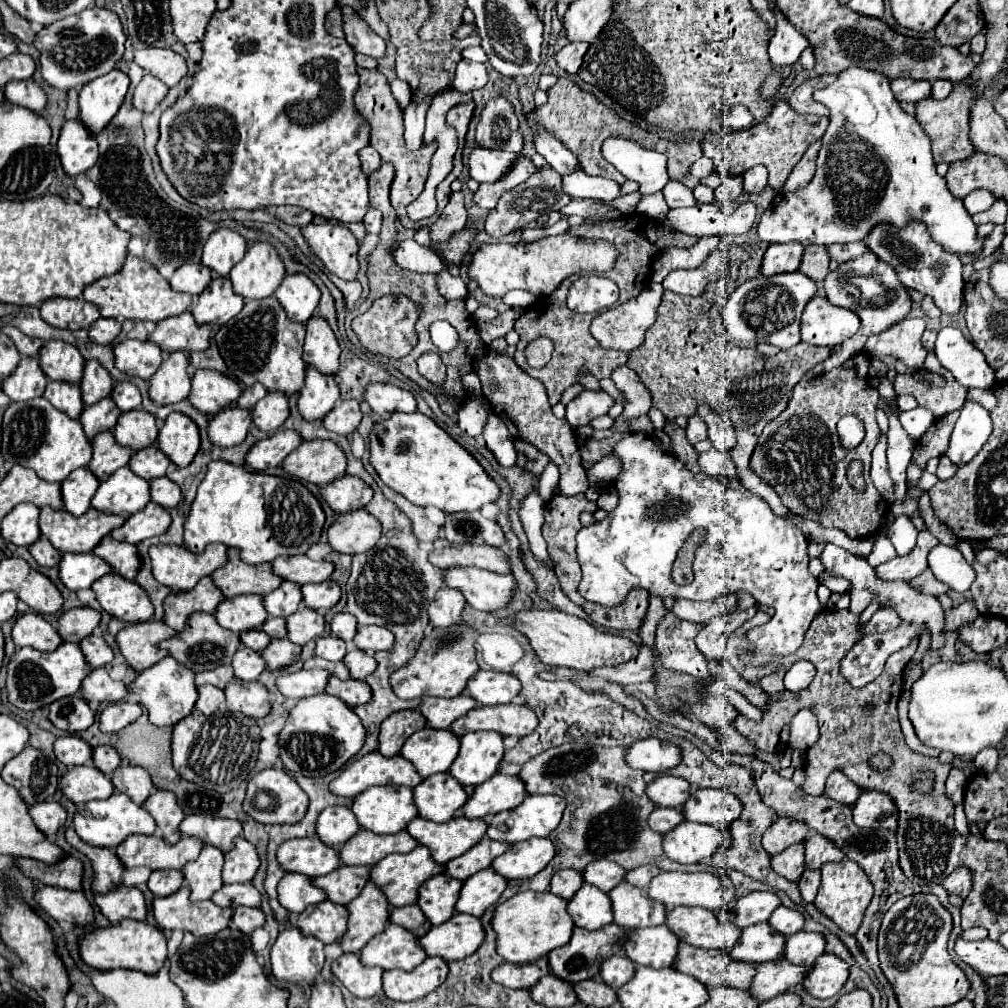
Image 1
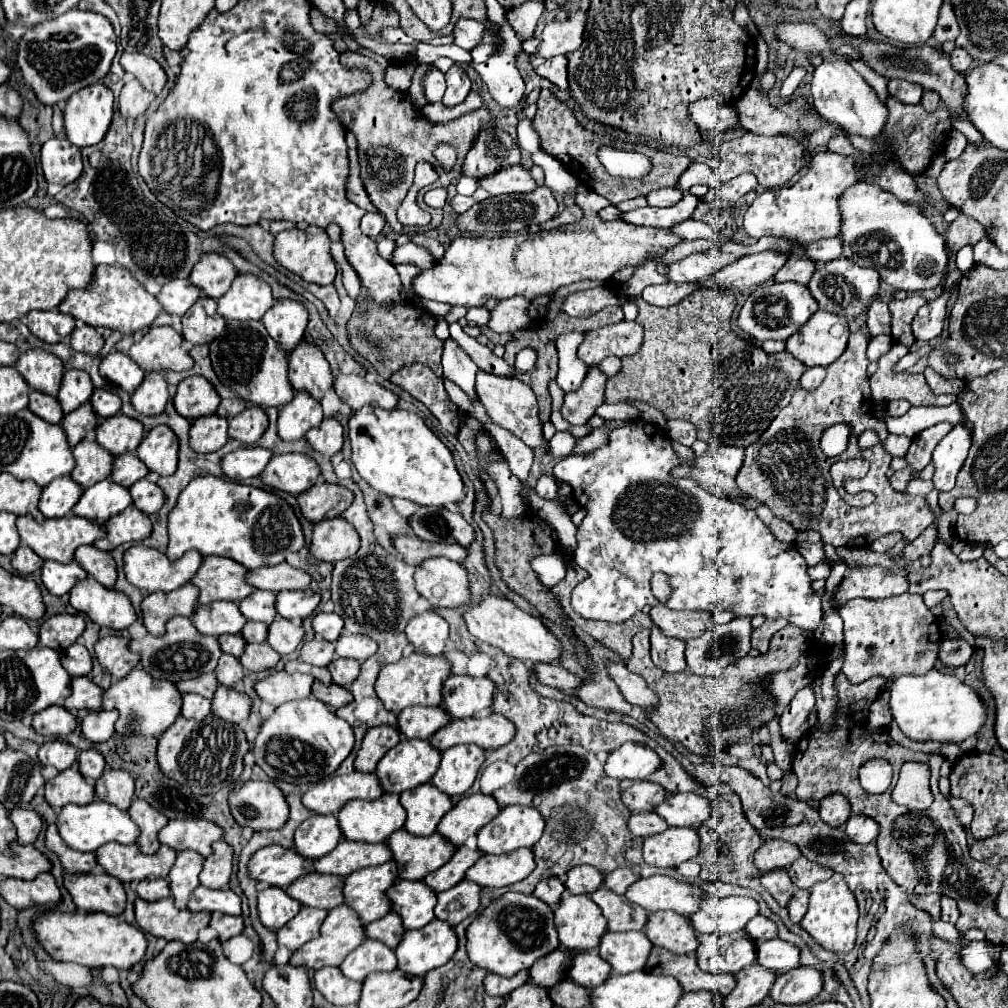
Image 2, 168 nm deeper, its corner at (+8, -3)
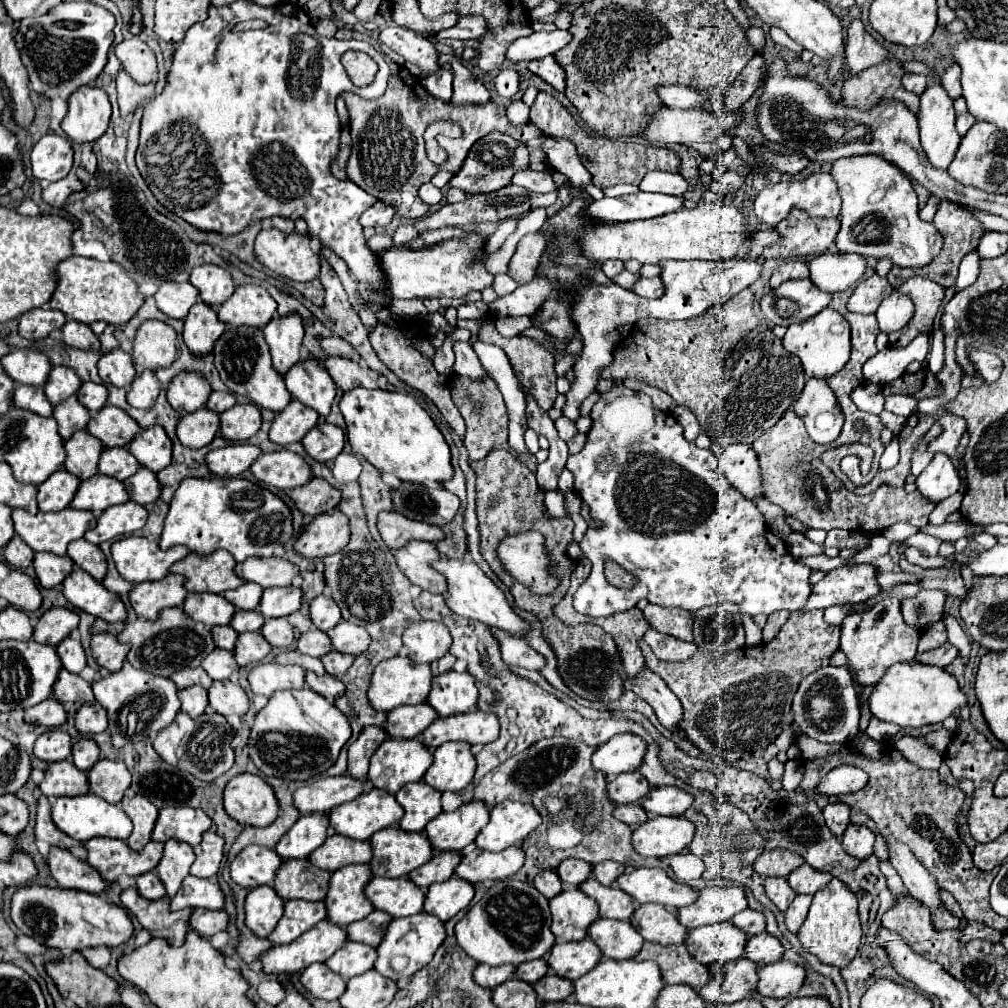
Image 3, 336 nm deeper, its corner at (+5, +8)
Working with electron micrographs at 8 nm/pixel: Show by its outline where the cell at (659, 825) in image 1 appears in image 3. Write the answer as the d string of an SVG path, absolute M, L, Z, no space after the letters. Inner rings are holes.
M625 804L625 806L615 806L613 816L621 820L623 824L635 828L647 820L647 812L639 804Z

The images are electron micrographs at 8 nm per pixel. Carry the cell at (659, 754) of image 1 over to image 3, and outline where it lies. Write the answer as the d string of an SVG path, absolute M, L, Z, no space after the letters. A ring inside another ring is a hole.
M617 734L609 742L601 744L593 752L593 768L607 774L623 774L623 772L635 772L645 754L645 742L633 734Z

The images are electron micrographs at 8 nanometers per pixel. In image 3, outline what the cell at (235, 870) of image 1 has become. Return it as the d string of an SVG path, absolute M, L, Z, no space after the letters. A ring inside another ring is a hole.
M207 830L203 834L201 844L193 848L197 858L191 866L191 874L197 878L213 878L223 860L223 844L225 844L225 840L219 834Z

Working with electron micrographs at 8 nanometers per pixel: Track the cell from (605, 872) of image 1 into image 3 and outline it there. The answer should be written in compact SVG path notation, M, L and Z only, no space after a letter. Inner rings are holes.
M567 858L559 864L559 868L555 872L561 878L561 882L567 882L571 886L579 886L583 880L589 878L591 864L587 864L583 860L577 860L577 858Z

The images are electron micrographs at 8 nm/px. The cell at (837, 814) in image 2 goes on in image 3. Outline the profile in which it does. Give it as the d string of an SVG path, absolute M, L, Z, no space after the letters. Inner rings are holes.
M829 804L823 810L825 824L829 826L833 836L843 836L845 828L849 826L849 806L847 804Z

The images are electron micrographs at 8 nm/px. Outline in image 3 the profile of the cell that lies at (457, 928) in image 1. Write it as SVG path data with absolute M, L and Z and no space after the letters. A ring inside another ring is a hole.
M419 912L419 914L407 916L407 918L393 918L385 930L381 944L377 946L377 962L373 964L373 968L381 976L395 980L395 982L399 978L409 978L417 970L425 968L425 962L429 962L433 958L435 950L441 946L443 940L445 940L445 928L431 914Z

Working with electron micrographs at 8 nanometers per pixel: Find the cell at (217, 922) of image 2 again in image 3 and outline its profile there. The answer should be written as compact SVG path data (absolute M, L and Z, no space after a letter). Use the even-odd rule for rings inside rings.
M195 908L191 918L189 918L189 926L201 934L201 938L209 938L221 930L227 928L227 914L223 910L201 910L201 908Z

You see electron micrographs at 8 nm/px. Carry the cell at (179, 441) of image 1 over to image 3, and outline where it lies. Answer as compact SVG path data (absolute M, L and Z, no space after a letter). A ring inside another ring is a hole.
M161 426L141 430L129 444L129 452L151 472L159 472L171 462L171 440Z

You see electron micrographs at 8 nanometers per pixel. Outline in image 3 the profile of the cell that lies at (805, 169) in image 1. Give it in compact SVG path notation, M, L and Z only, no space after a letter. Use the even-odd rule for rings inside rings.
M881 62L877 66L871 66L863 70L857 76L847 78L843 86L843 98L841 104L845 106L857 106L857 108L869 108L875 106L879 100L897 98L905 102L905 106L911 112L919 112L919 96L913 92L905 92L899 82L899 62Z

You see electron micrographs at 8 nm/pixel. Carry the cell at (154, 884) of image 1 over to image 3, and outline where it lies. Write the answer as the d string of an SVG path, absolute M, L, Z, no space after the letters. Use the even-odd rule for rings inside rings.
M147 872L137 876L137 892L147 898L147 900L159 900L165 896L165 886L161 884L161 880L157 878L155 872Z

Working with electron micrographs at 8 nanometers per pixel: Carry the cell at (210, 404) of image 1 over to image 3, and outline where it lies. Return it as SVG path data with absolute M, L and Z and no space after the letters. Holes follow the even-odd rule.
M181 372L167 388L167 400L179 414L203 408L209 394L211 386L199 372Z

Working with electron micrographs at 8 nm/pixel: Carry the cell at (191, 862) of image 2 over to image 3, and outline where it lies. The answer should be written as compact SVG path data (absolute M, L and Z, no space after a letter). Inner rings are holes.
M167 840L167 844L163 846L163 858L157 864L157 876L165 884L167 896L175 896L181 886L181 880L189 874L193 858L195 854L189 844Z

